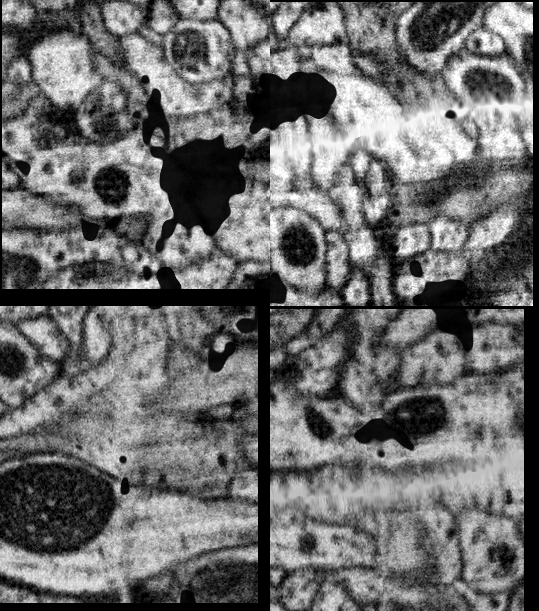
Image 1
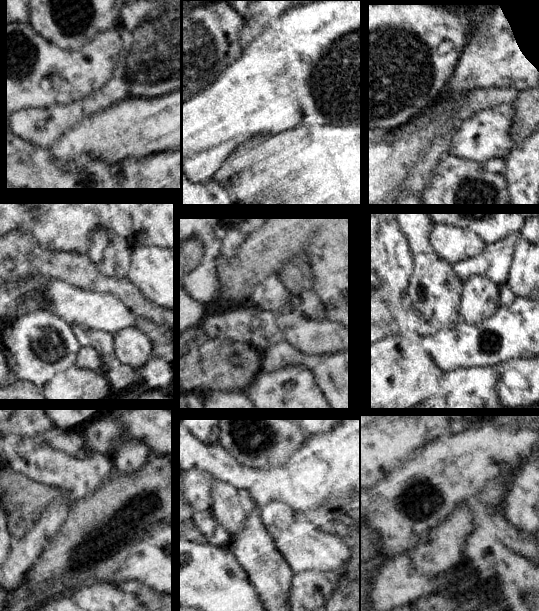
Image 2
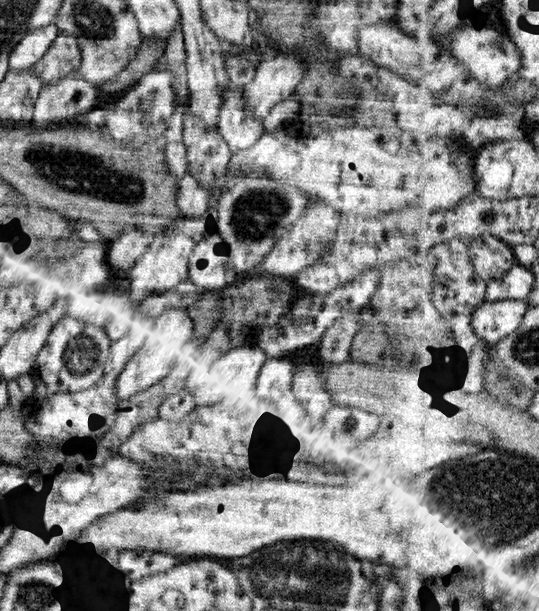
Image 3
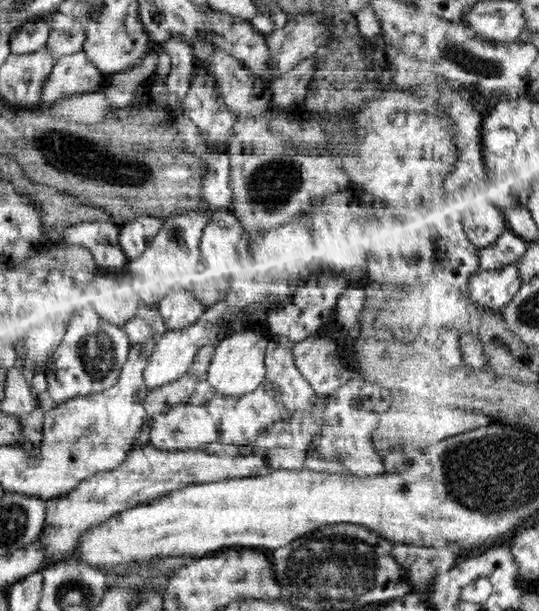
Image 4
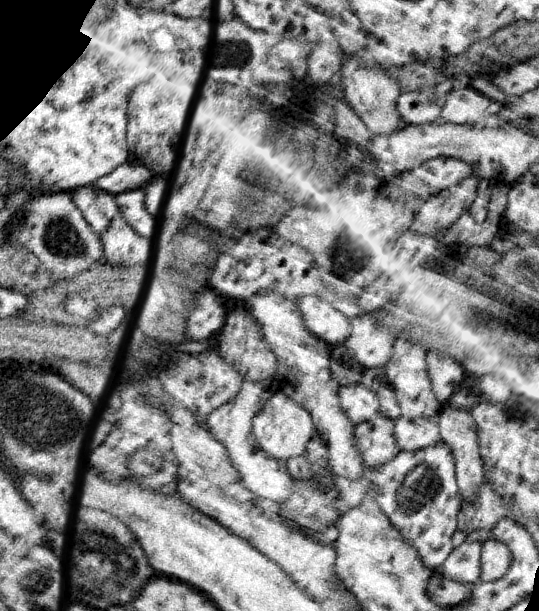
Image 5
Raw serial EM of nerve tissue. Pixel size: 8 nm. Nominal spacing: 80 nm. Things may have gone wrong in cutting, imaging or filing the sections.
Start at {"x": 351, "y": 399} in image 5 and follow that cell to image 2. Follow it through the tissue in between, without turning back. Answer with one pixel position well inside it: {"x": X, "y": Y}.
{"x": 130, "y": 348}

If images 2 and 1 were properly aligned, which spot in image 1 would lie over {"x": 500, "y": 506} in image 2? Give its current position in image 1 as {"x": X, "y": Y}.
{"x": 343, "y": 382}

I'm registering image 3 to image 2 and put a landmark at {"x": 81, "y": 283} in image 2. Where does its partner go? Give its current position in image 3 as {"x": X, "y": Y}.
{"x": 136, "y": 398}

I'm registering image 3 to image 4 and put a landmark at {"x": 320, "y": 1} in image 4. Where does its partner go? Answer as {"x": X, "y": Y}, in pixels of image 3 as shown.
{"x": 318, "y": 27}

